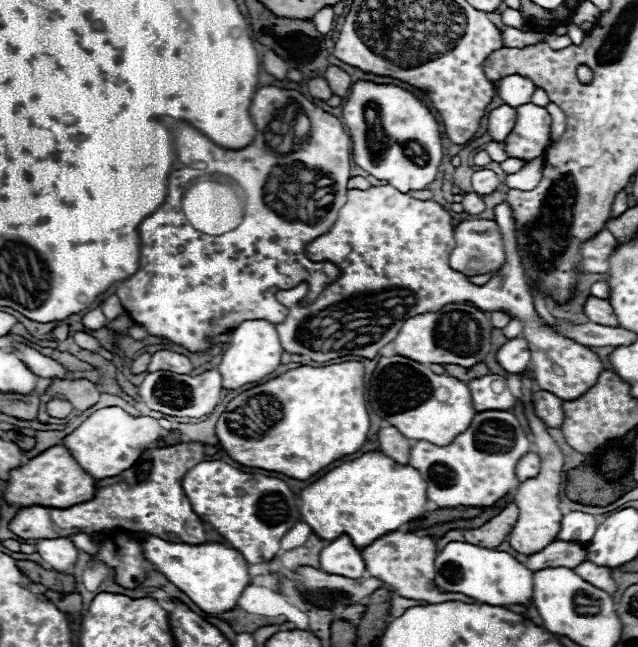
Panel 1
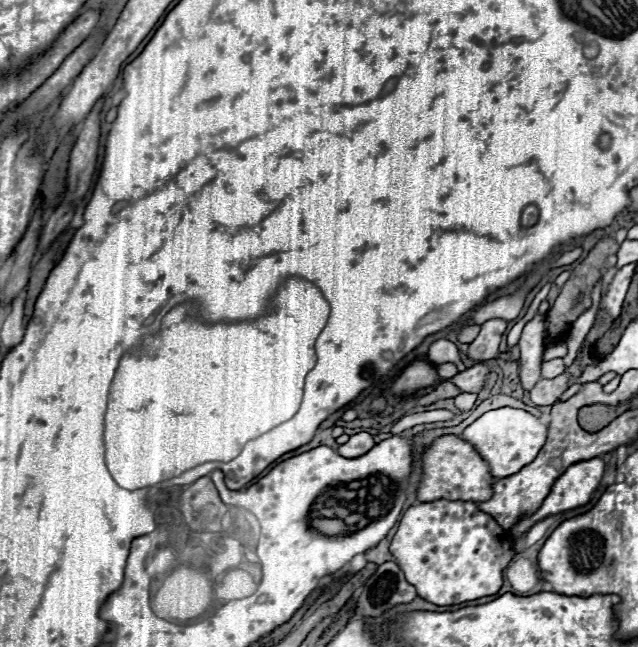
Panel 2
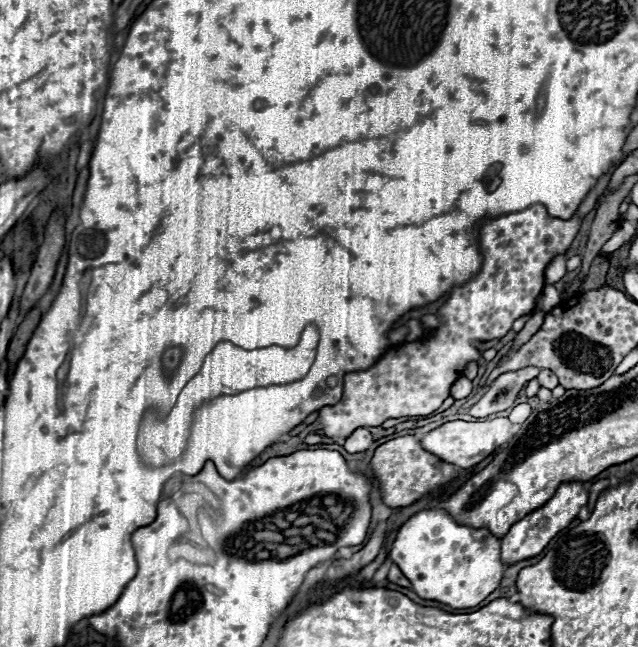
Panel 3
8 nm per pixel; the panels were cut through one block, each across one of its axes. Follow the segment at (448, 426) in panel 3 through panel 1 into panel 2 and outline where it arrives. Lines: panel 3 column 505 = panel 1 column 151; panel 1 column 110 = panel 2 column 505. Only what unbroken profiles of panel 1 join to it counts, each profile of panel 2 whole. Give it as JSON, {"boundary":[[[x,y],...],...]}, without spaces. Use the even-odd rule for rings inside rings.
{"boundary":[[[504,406],[482,414],[460,434],[460,438],[470,442],[478,450],[478,454],[490,466],[490,474],[494,478],[506,478],[510,474],[516,474],[538,456],[540,448],[546,442],[546,426],[536,416],[524,410]]]}

